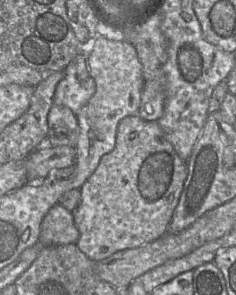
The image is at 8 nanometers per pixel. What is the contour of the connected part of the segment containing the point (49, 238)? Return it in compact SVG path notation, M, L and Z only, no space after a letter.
M56 204L43 219L39 242L45 246L76 244L79 235L73 212Z

